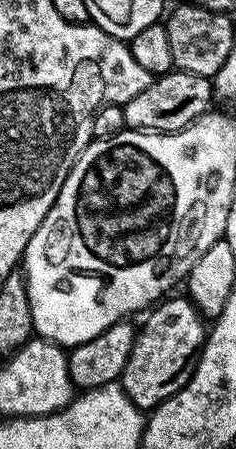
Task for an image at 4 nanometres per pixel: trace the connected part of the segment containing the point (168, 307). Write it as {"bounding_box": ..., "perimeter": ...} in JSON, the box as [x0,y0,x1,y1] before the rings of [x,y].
{"bounding_box":[119,296,206,411],"perimeter":[[[188,296],[172,297],[162,300],[148,314],[150,317],[139,325],[137,337],[131,347],[131,355],[119,378],[119,384],[131,399],[131,403],[135,403],[142,411],[156,409],[162,401],[175,395],[188,383],[201,346],[205,344],[206,318],[197,312]]]}

